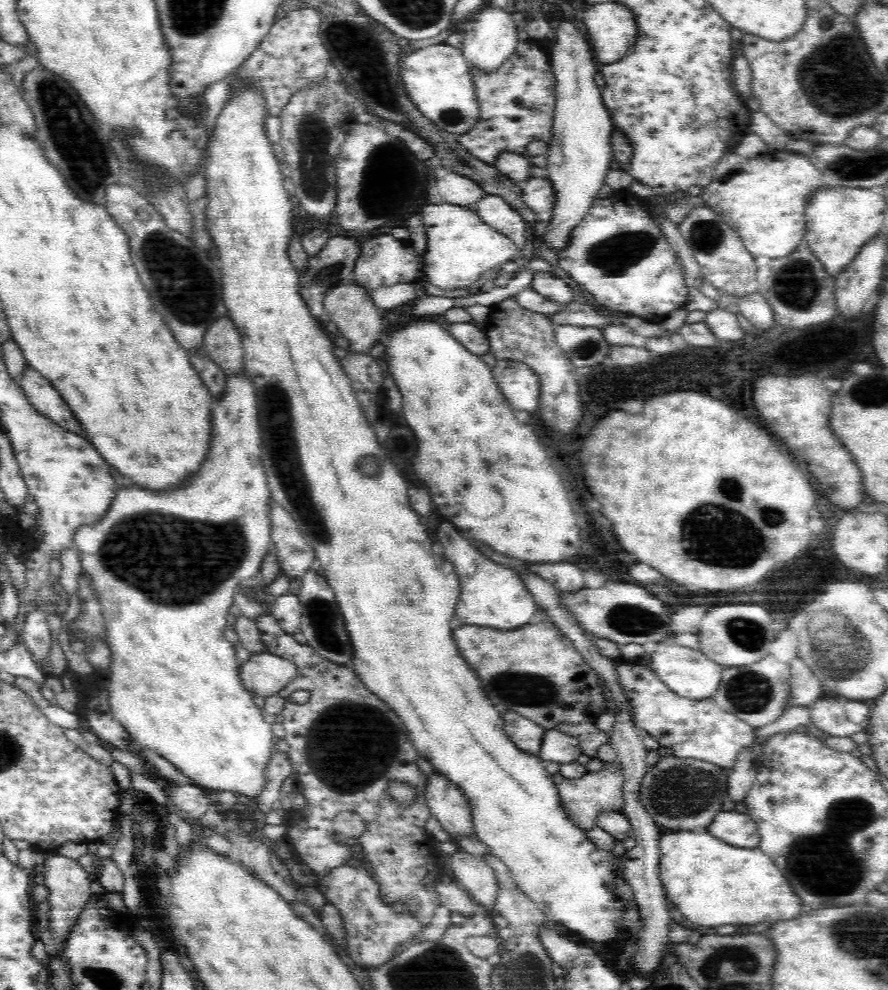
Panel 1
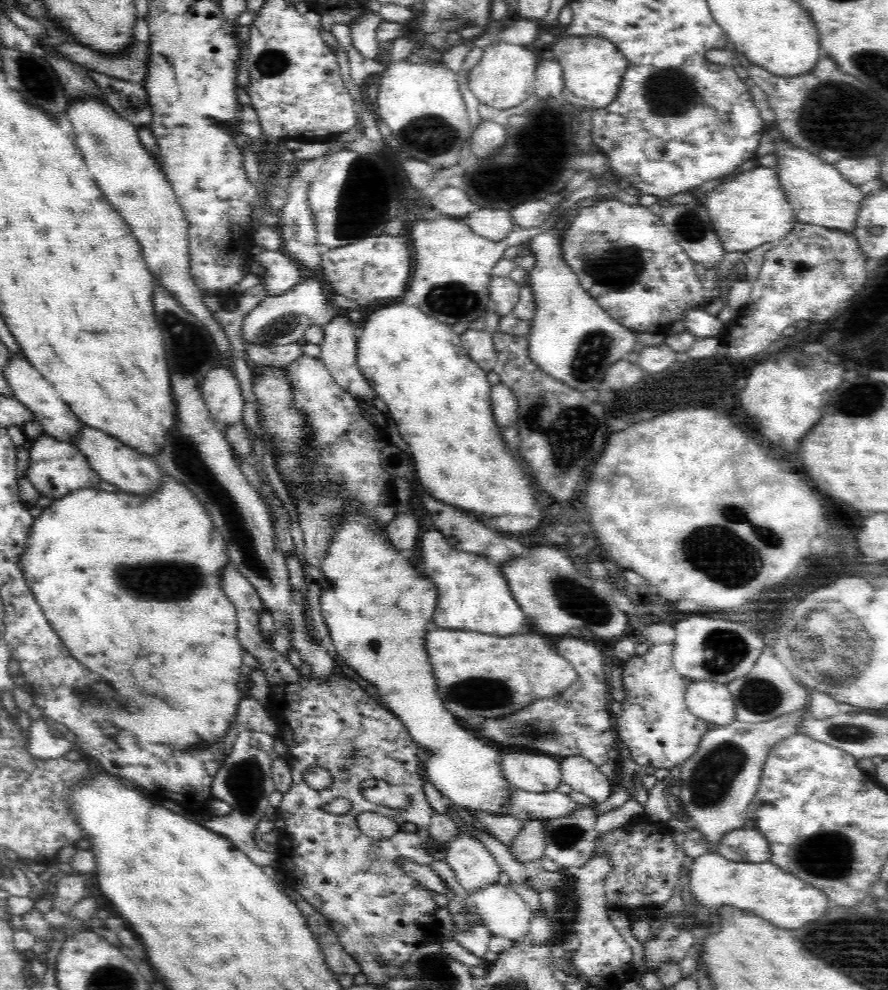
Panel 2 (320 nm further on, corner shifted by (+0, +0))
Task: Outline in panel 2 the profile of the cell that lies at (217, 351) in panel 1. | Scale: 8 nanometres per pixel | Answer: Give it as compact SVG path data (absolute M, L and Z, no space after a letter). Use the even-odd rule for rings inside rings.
M218 365L211 369L201 388L206 408L218 426L226 428L242 422L246 402L230 366Z

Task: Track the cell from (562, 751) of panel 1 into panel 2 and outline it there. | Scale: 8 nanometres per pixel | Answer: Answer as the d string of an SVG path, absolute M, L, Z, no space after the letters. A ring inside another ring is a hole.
M566 756L560 760L562 780L572 790L582 792L594 802L606 802L612 794L614 782L584 756Z

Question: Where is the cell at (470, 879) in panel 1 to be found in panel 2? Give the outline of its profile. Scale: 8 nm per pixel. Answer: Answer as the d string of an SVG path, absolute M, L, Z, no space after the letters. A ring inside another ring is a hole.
M497 883L469 894L475 912L493 936L510 940L526 936L533 915L511 887Z

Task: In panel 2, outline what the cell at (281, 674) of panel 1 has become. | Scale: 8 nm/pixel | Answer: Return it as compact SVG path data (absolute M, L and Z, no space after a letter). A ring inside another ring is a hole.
M249 695L244 696L238 705L235 722L240 729L279 735L275 716Z

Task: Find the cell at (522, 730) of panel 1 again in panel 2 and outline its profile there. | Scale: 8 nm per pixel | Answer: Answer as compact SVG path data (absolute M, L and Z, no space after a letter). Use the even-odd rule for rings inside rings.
M523 750L503 755L502 772L514 788L538 794L557 790L563 781L558 758Z

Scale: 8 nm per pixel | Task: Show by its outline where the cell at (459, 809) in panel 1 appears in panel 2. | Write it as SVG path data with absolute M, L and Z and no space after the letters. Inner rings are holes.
M454 829L454 836L452 837L447 850L447 857L445 862L450 865L450 868L456 873L456 878L460 883L460 887L464 888L467 893L478 892L480 888L486 888L488 885L497 884L500 876L500 866L496 863L494 856L490 854L486 846L482 845L476 837L470 837L469 833L461 832Z

